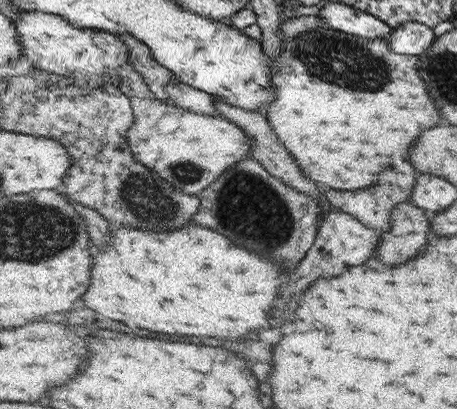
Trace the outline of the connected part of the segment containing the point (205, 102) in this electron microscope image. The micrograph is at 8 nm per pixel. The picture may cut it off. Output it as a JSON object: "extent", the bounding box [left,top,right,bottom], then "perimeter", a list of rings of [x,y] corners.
{"extent":[164,80,218,116],"perimeter":[[[177,80],[171,81],[164,88],[166,94],[171,96],[173,104],[178,107],[195,111],[195,113],[199,114],[218,116],[217,110],[213,106],[213,96],[196,90],[191,86],[181,84]]]}

